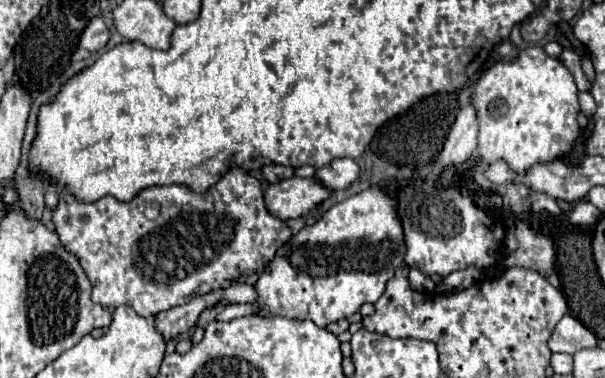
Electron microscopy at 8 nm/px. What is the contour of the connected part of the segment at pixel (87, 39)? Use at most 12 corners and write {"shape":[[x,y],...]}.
{"shape":[[100,16],[80,34],[80,48],[100,50],[110,38]]}

